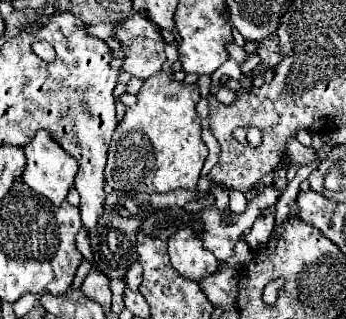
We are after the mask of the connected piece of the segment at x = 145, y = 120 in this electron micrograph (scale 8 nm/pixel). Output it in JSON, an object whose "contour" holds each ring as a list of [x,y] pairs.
{"contour":[[[172,72],[150,76],[138,92],[138,102],[126,110],[124,120],[116,126],[106,164],[106,182],[114,190],[170,192],[176,188],[194,190],[200,170],[206,162],[208,148],[202,140],[196,104],[200,88],[174,80]]]}

